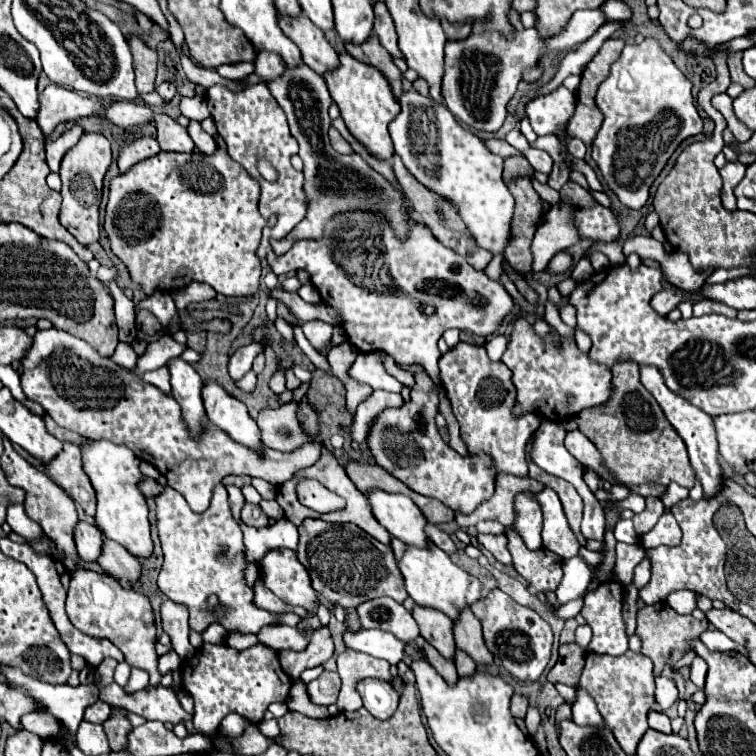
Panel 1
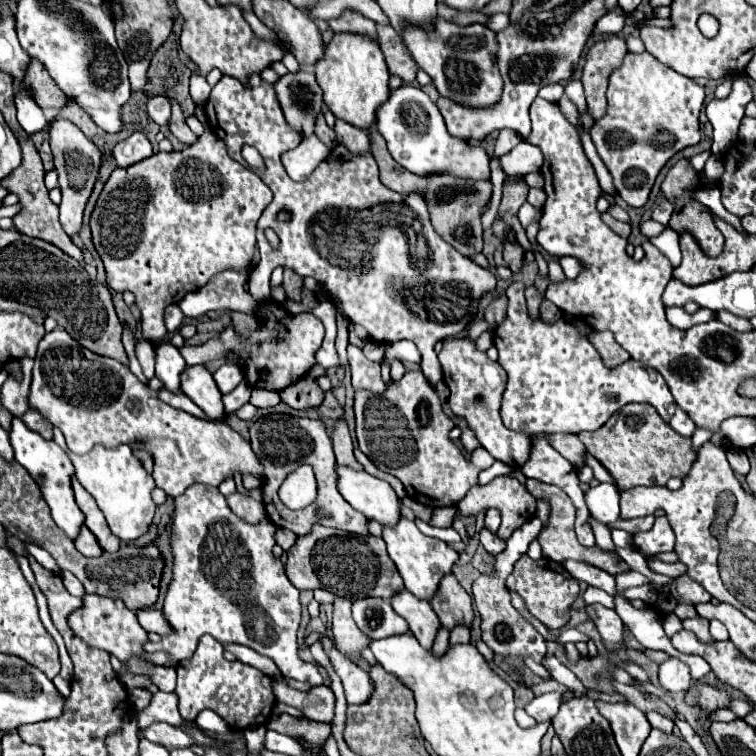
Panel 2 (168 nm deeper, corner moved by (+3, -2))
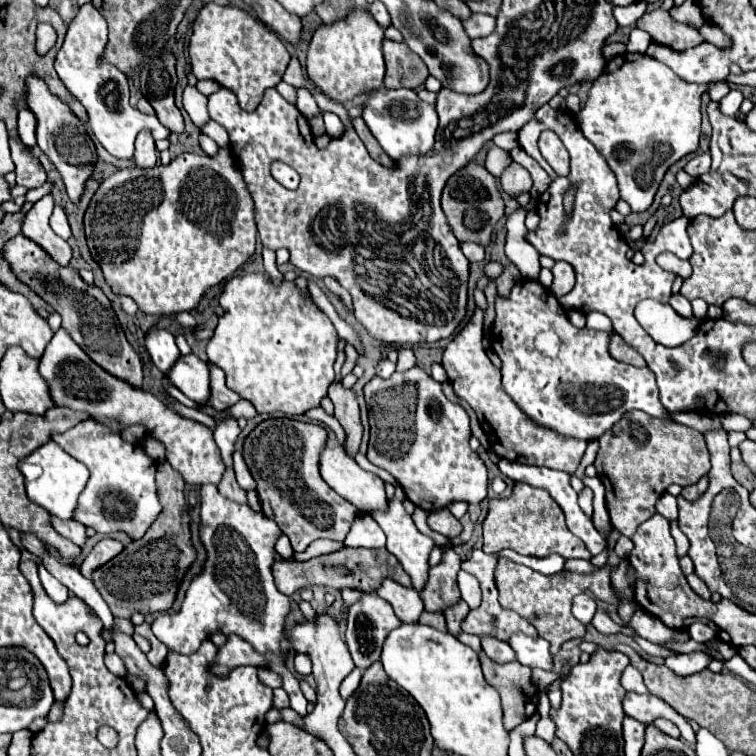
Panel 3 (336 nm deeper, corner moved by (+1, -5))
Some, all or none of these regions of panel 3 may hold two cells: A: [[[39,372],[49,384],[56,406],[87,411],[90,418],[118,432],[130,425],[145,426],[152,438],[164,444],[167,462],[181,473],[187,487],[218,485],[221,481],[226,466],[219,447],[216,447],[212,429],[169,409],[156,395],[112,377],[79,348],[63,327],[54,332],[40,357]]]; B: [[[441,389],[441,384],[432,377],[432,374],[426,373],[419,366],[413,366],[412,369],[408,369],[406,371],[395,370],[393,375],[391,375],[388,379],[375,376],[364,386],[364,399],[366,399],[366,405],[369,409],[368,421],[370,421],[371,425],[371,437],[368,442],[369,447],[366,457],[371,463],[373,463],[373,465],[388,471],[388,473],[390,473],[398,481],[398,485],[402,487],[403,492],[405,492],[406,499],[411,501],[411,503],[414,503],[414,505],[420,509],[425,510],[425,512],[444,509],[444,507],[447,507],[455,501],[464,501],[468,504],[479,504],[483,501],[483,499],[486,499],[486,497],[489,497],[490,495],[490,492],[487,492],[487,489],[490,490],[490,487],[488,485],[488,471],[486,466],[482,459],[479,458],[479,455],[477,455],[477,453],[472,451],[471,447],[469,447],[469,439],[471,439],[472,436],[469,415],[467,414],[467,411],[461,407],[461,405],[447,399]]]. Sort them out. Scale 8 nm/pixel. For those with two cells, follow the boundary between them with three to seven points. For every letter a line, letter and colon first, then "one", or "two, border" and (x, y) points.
A: one
B: one

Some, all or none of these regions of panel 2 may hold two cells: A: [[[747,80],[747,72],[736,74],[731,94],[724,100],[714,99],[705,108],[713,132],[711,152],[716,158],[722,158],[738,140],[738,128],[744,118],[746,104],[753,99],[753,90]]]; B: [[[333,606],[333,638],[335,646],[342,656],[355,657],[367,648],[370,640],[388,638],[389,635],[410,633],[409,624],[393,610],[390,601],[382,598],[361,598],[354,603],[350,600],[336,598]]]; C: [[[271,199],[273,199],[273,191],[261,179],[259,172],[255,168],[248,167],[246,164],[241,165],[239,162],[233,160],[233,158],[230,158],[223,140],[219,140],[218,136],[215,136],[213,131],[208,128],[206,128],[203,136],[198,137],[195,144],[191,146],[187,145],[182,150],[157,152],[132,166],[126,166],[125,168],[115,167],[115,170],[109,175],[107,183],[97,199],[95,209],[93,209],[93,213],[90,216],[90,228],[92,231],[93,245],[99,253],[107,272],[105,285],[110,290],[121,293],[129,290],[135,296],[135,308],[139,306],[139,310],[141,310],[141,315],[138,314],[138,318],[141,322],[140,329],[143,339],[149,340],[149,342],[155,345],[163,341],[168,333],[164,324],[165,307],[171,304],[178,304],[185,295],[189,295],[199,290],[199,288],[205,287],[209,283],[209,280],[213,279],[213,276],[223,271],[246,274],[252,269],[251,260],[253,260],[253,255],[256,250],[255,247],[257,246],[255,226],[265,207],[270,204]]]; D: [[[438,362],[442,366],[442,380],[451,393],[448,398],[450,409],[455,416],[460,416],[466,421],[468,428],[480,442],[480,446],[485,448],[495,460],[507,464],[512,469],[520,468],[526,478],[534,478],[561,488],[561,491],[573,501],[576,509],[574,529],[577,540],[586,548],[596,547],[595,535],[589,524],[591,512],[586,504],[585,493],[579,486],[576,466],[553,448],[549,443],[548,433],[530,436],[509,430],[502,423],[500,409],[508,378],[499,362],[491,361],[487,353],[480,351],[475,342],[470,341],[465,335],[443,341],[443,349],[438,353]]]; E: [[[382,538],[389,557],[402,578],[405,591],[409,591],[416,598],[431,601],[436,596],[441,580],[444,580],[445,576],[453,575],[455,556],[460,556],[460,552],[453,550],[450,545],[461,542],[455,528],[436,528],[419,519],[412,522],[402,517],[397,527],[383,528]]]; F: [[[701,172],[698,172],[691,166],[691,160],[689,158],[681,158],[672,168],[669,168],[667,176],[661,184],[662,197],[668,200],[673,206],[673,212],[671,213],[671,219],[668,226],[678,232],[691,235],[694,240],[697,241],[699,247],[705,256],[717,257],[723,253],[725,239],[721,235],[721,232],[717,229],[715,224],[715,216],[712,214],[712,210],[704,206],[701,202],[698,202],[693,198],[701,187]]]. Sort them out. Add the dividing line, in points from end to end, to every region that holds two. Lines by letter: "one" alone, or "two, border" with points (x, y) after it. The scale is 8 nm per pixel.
A: one
B: two, border (352, 603), (352, 619), (370, 639)
C: one
D: two, border (531, 436), (529, 438), (528, 456), (519, 467)
E: two, border (414, 521), (414, 524), (422, 533), (441, 539), (449, 545)
F: one

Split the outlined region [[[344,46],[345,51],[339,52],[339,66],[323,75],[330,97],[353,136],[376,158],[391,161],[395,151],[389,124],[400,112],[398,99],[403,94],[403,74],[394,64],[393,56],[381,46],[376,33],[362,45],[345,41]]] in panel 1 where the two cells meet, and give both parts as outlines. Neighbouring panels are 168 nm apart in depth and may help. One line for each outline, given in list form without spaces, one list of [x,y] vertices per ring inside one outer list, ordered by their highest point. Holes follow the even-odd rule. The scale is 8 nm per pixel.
[[[376,33],[371,34],[371,37],[367,38],[367,41],[363,42],[362,45],[354,45],[352,42],[345,41],[344,46],[345,51],[349,52],[356,60],[381,70],[390,82],[395,98],[400,98],[403,94],[403,74],[394,64],[393,56],[384,49],[384,46],[381,46]]]
[[[342,51],[339,52],[339,66],[325,72],[323,78],[333,104],[338,106],[340,117],[344,119],[348,130],[376,158],[391,161],[395,151],[389,133],[389,124],[400,112],[400,105],[385,74],[375,66],[356,60],[349,52]]]

